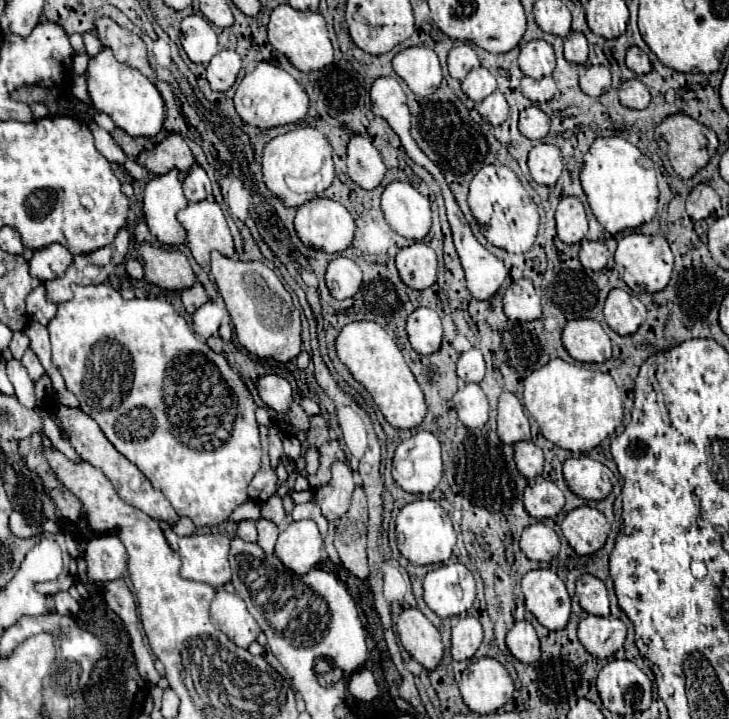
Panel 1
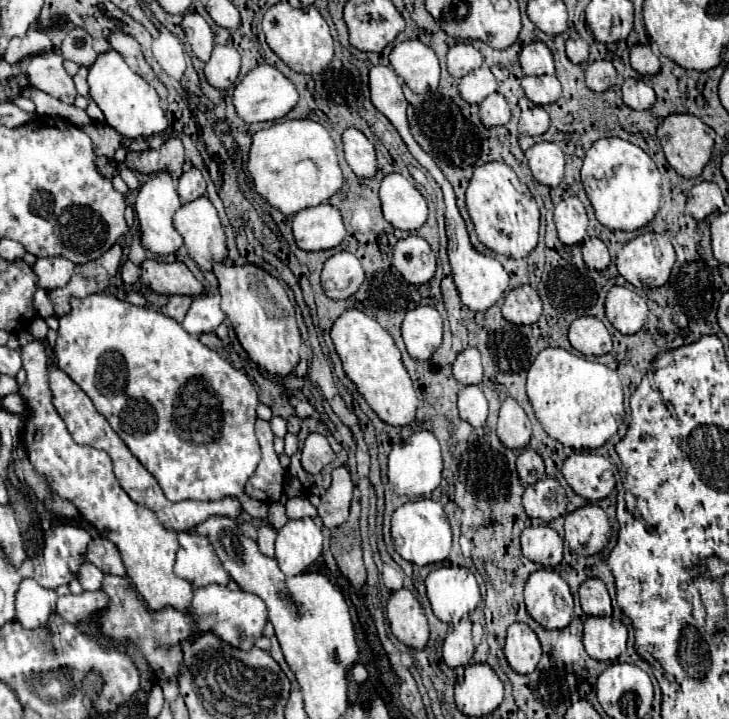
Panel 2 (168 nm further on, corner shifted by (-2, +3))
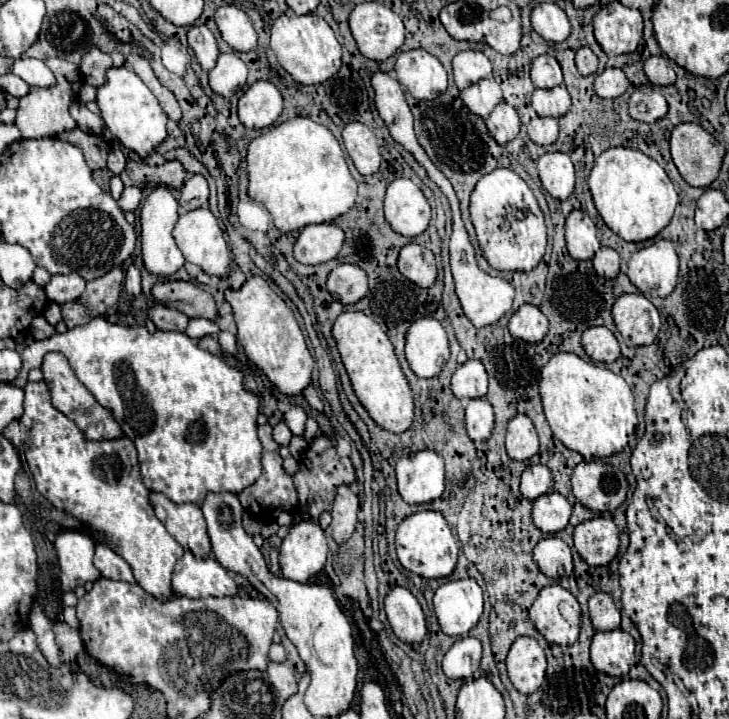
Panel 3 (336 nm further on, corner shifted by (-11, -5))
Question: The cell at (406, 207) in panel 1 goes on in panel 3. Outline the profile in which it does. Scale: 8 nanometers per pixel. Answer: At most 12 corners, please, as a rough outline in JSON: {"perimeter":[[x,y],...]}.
{"perimeter":[[408,177],[388,185],[384,213],[404,237],[424,233],[430,205]]}

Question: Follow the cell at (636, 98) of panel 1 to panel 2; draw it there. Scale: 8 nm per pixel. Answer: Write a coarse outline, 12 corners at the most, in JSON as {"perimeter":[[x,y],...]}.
{"perimeter":[[625,79],[623,103],[649,109],[655,91],[643,79]]}

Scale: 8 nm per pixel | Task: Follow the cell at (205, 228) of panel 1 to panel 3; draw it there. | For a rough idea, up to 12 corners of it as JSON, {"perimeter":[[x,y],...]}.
{"perimeter":[[208,207],[174,225],[184,259],[228,275],[230,251]]}

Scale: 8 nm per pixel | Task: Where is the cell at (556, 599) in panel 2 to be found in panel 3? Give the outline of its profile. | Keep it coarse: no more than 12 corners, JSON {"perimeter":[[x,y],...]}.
{"perimeter":[[548,585],[530,619],[548,643],[572,645],[580,633],[580,605]]}

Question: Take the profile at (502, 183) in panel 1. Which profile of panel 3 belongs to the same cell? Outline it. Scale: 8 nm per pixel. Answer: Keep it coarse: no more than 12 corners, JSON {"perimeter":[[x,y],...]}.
{"perimeter":[[500,167],[470,195],[480,249],[498,271],[532,271],[546,225],[526,181]]}

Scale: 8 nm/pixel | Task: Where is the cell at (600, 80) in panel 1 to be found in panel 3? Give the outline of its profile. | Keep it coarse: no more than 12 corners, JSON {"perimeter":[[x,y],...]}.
{"perimeter":[[622,69],[596,75],[594,91],[602,99],[616,99],[628,89]]}

